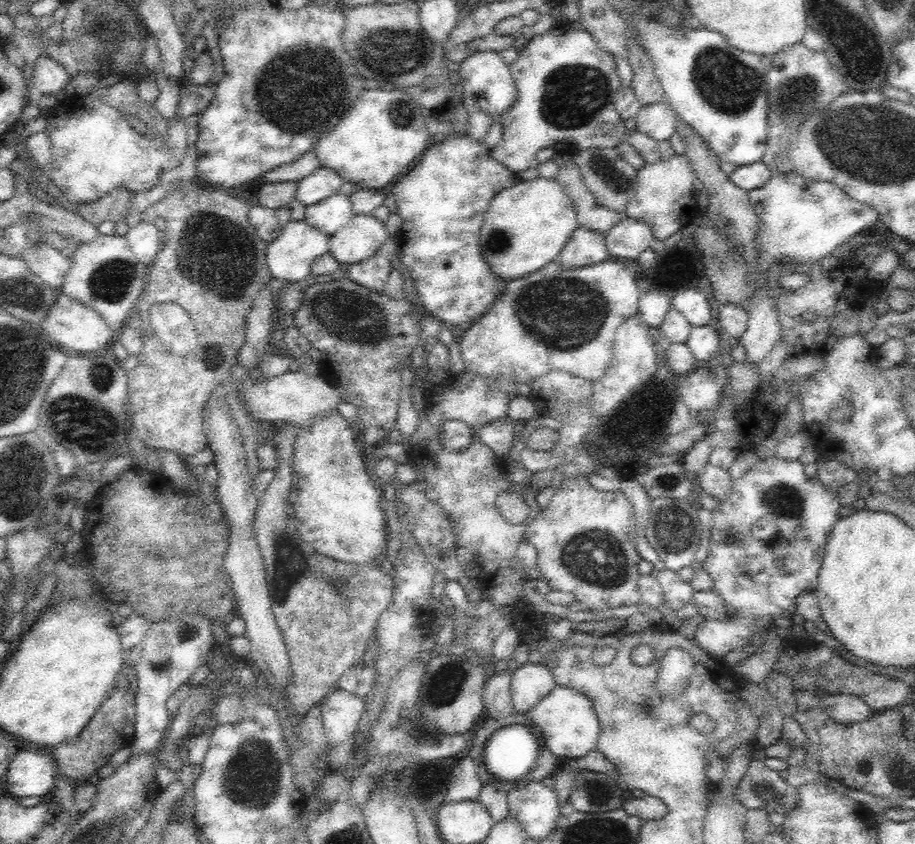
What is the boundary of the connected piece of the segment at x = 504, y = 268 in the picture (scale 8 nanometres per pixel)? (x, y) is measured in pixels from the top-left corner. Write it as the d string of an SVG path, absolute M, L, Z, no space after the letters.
M536 177L527 181L519 180L514 186L498 191L498 194L495 194L489 202L479 232L479 247L490 271L496 277L516 280L550 265L564 248L573 230L577 228L576 208L571 204L562 186L553 178Z

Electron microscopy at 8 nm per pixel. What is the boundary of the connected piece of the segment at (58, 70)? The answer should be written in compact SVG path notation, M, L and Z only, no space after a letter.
M44 54L35 60L31 85L36 87L36 90L40 90L42 94L60 95L70 80L70 75L60 61Z

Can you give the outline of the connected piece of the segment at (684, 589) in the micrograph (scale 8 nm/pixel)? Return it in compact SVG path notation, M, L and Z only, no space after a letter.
M664 569L654 573L662 588L662 602L658 609L671 608L681 612L693 600L696 590L688 581L682 580L674 571Z

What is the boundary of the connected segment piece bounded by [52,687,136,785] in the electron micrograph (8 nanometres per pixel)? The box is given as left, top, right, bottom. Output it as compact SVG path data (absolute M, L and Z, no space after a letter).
M130 688L111 690L98 710L70 744L62 744L52 749L57 773L66 776L78 785L85 784L91 776L106 766L115 752L130 747L135 731L136 709L135 693Z

